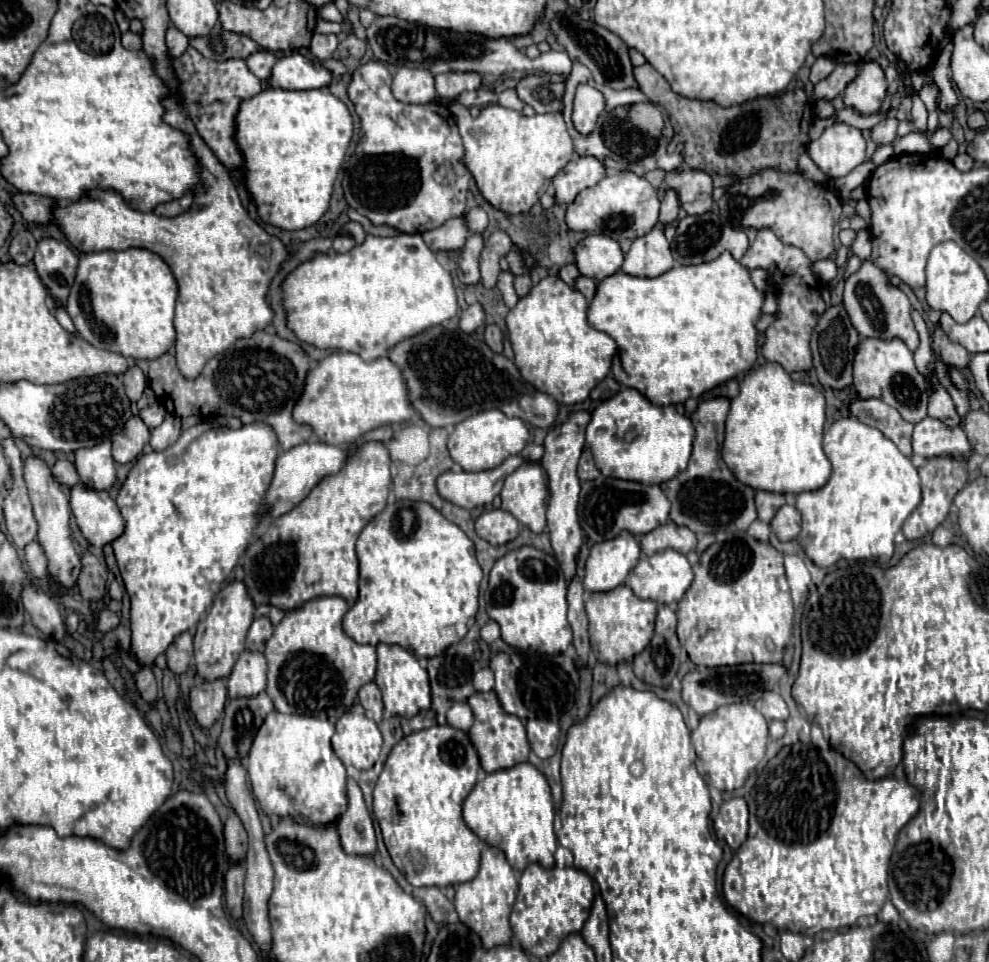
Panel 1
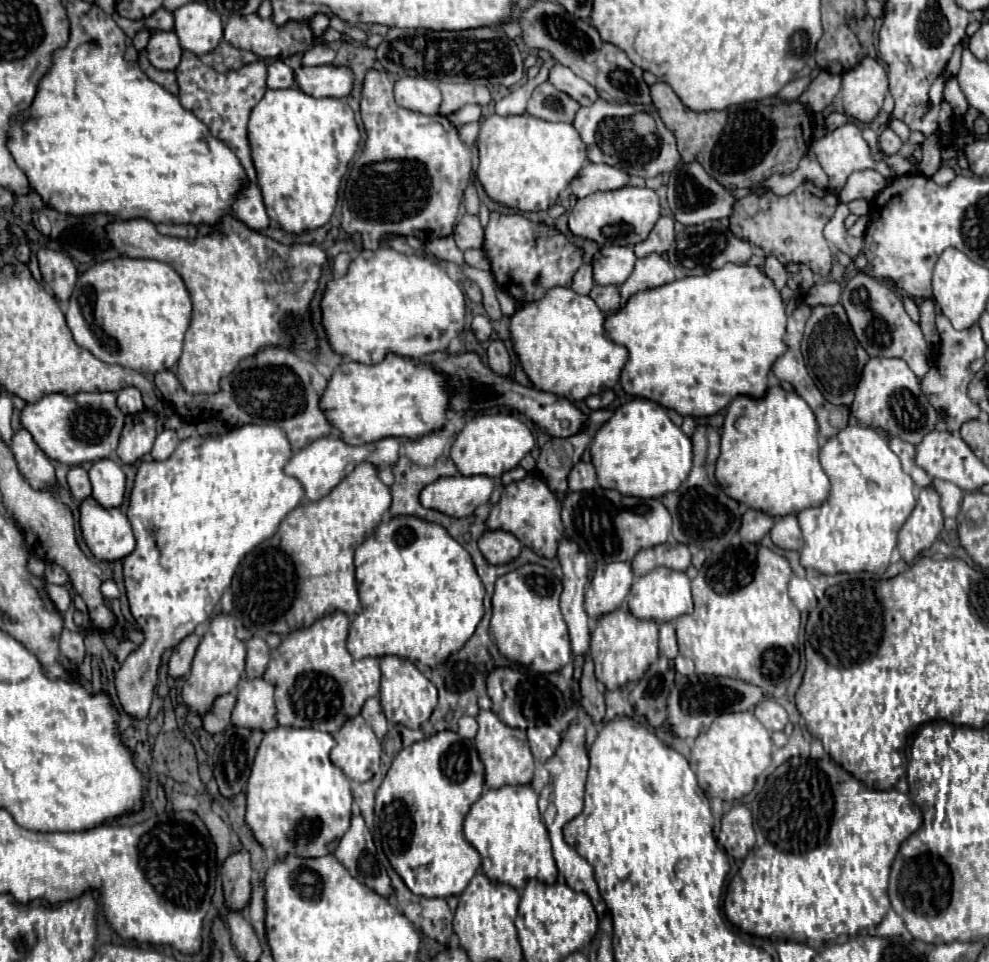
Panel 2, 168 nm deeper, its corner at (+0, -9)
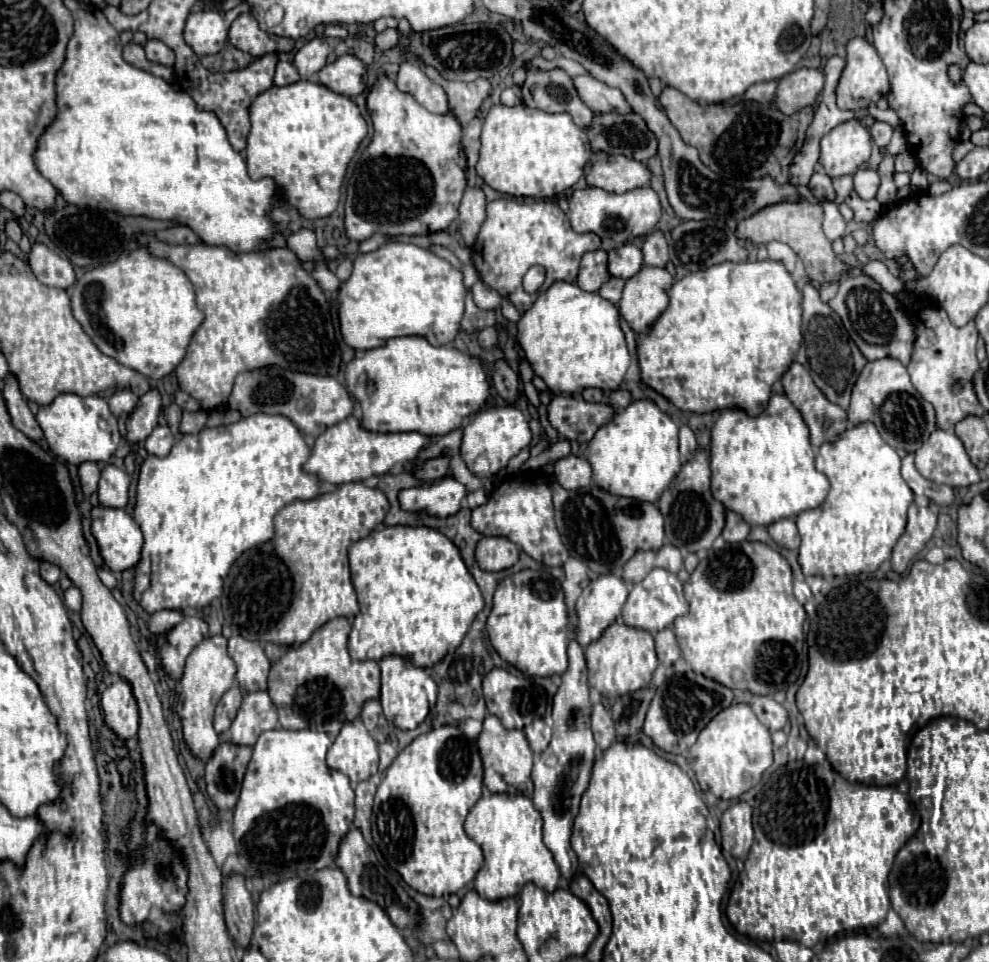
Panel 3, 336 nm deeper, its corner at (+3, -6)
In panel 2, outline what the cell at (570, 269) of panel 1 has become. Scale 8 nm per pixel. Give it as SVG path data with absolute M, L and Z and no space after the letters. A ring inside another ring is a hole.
M587 263L587 265L581 265L581 269L575 273L573 277L573 285L571 289L579 295L589 295L589 291L593 289L595 281L593 281L593 265Z

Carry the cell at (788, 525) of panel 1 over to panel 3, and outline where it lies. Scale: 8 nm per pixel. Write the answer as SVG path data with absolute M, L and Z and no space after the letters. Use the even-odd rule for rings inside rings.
M782 518L782 520L774 522L774 524L770 524L768 532L770 532L770 538L778 546L782 546L786 550L798 550L798 546L800 546L800 534L798 534L794 518Z

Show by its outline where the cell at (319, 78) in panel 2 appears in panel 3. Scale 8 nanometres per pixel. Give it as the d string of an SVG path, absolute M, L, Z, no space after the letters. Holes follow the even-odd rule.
M340 56L318 70L318 82L338 94L358 96L364 90L364 64L356 56Z

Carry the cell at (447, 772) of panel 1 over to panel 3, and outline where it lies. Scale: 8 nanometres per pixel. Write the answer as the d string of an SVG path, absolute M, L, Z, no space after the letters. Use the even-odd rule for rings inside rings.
M440 726L432 732L418 736L406 746L386 770L374 796L374 814L378 824L382 850L388 864L402 876L402 880L420 894L450 896L462 890L482 866L482 850L464 832L464 818L468 810L482 796L482 760L476 746L466 740L456 726Z

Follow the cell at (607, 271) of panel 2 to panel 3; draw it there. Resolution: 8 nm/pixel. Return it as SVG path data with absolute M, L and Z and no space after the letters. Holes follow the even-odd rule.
M624 244L608 252L608 272L614 278L632 278L642 266L642 252L634 244Z

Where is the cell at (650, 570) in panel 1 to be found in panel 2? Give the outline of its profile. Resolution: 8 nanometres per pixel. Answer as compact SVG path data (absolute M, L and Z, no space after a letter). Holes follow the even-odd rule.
M653 569L651 573L637 577L631 593L627 597L627 609L631 611L633 617L637 619L647 619L647 621L655 621L655 623L665 623L665 621L673 621L681 615L687 615L693 611L693 601L691 601L691 585L685 573L681 571L673 571L673 569Z

